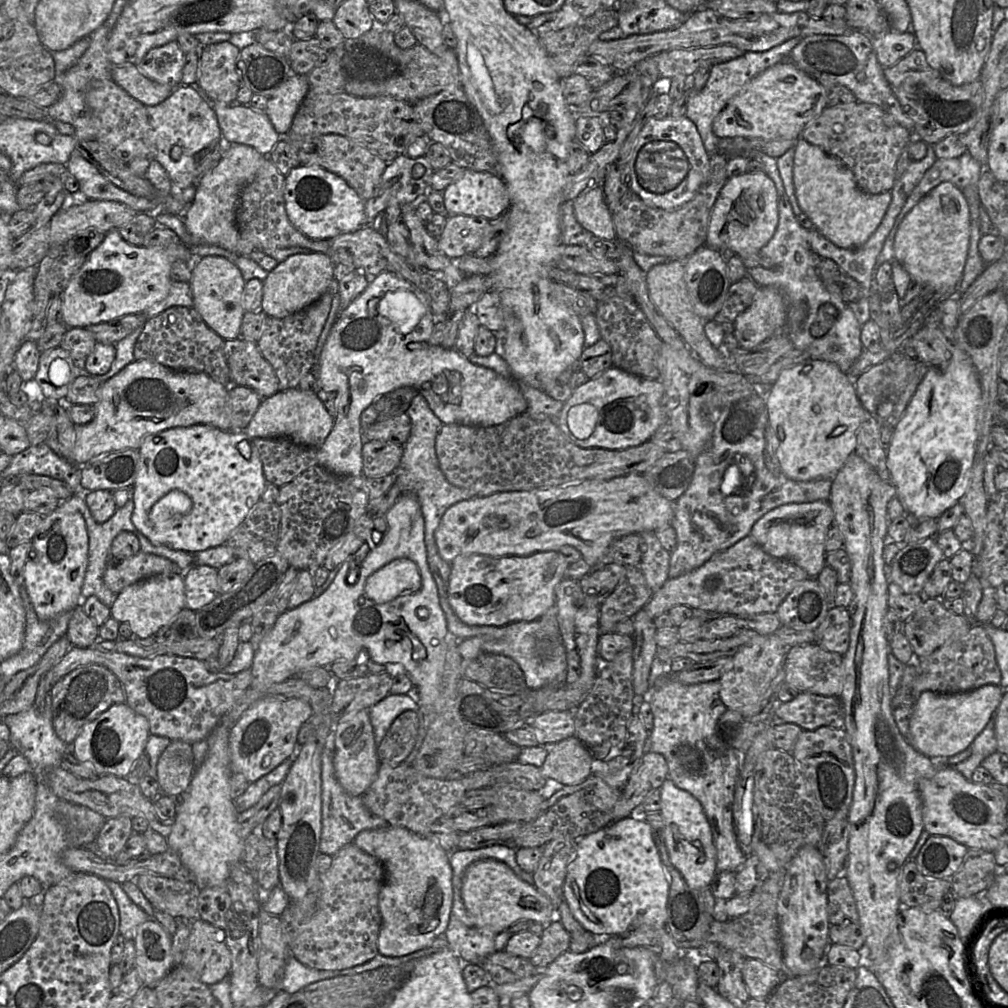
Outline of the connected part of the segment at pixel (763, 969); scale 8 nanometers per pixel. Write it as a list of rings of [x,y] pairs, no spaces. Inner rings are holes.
[[[745,958],[742,977],[750,998],[768,1000],[770,994],[782,982],[780,972],[753,958]]]

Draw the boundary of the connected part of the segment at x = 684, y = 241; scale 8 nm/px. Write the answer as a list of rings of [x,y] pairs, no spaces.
[[[720,152],[709,157],[707,175],[694,197],[675,210],[663,210],[646,205],[640,197],[628,190],[618,207],[611,211],[617,239],[629,245],[633,251],[651,256],[664,256],[669,260],[684,261],[699,247],[704,246],[710,215],[720,190],[726,183],[728,158]]]

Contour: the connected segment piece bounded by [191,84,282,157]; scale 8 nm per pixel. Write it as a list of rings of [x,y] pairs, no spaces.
[[[191,85],[215,111],[222,137],[231,144],[243,144],[254,148],[263,156],[269,156],[280,136],[265,111],[252,109],[248,104],[226,105],[215,103],[197,85]]]

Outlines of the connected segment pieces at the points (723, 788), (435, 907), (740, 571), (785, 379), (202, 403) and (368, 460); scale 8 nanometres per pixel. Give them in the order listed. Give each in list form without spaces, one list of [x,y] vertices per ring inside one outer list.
[[[664,674],[654,680],[643,698],[650,703],[654,718],[647,751],[661,754],[668,765],[668,779],[702,805],[716,848],[717,873],[736,872],[747,858],[737,841],[732,815],[743,754],[728,747],[716,734],[717,721],[727,710],[719,697],[720,687],[719,680],[684,685]]]
[[[390,825],[363,830],[355,837],[354,843],[362,851],[376,857],[385,870],[378,899],[381,915],[378,954],[400,957],[429,947],[446,931],[452,914],[450,854],[425,836]]]
[[[749,534],[728,549],[715,554],[700,567],[668,579],[643,608],[652,619],[667,613],[675,605],[713,611],[720,615],[775,613],[789,593],[808,578],[803,568],[790,559],[771,556]]]
[[[806,359],[796,366],[784,369],[775,383],[773,383],[765,396],[766,407],[768,411],[768,422],[773,429],[774,435],[777,439],[777,458],[779,460],[782,473],[789,479],[796,481],[810,481],[815,479],[830,478],[833,480],[835,474],[844,465],[846,459],[851,453],[855,453],[857,441],[857,429],[864,417],[866,410],[861,405],[854,385],[852,377],[843,373],[839,367],[829,361],[820,359]]]
[[[134,360],[118,374],[104,382],[97,390],[98,401],[94,405],[94,419],[83,425],[75,425],[75,445],[72,463],[81,466],[93,458],[127,449],[139,450],[145,436],[160,431],[193,425],[209,425],[224,431],[232,431],[227,409],[228,387],[200,372],[176,371],[151,360]]]
[[[367,441],[362,448],[365,478],[380,477],[397,470],[403,455],[403,446],[388,441]]]

